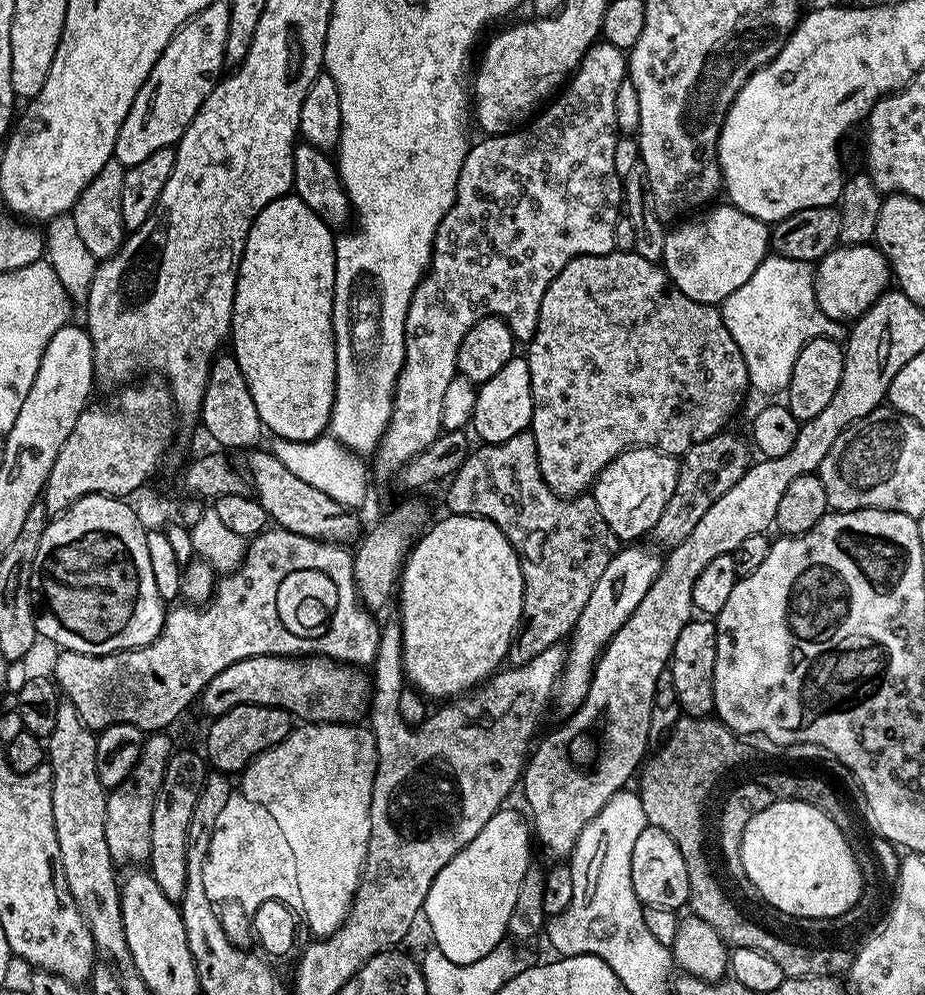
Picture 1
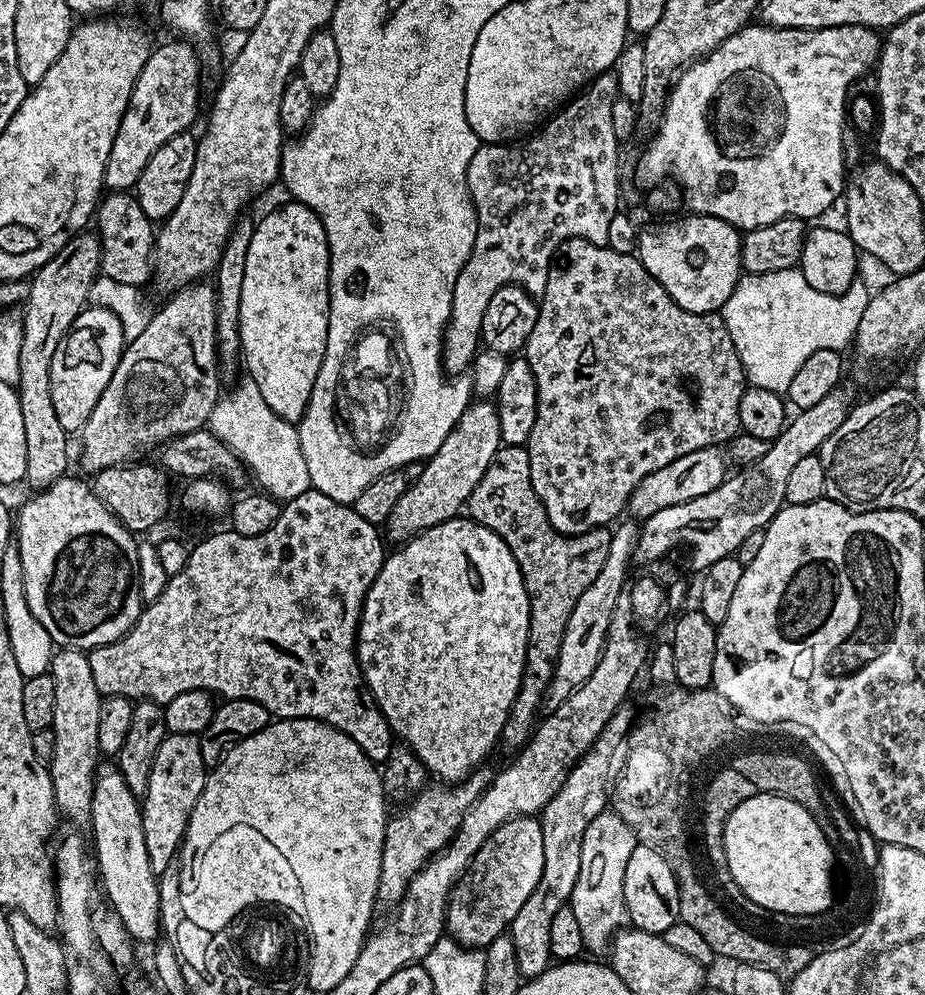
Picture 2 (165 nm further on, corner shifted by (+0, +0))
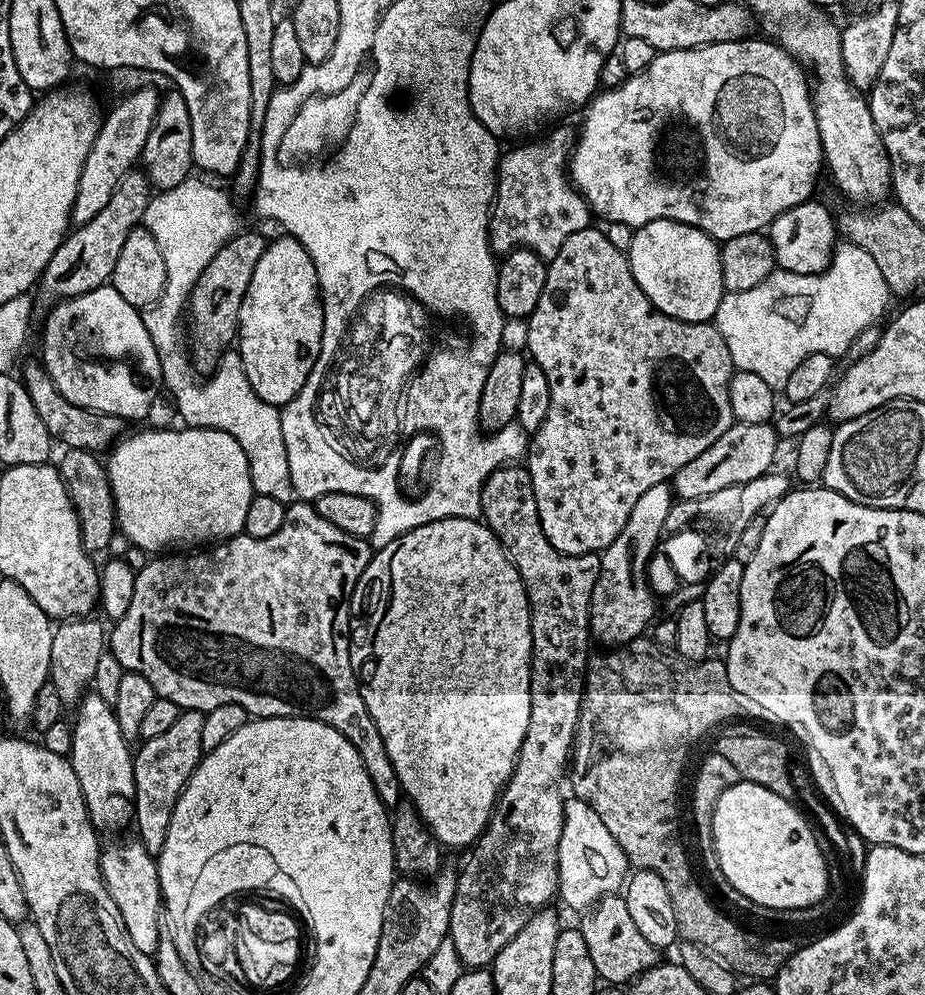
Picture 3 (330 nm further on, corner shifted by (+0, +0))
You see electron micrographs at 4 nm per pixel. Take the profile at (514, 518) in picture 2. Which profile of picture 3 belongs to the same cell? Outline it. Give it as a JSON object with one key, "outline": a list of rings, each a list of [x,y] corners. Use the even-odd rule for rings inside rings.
{"outline":[[[513,462],[504,465],[504,467],[498,470],[494,470],[490,474],[490,478],[486,478],[486,482],[482,486],[480,510],[483,523],[488,525],[488,529],[495,534],[498,543],[504,547],[504,552],[508,556],[509,562],[518,570],[528,595],[528,613],[532,615],[532,669],[530,670],[530,722],[526,726],[526,738],[522,738],[520,756],[516,759],[516,765],[506,782],[506,786],[500,791],[500,798],[496,801],[496,807],[492,809],[492,819],[488,821],[487,826],[484,828],[484,833],[476,839],[476,843],[471,845],[470,851],[467,853],[469,856],[465,858],[464,865],[458,868],[456,872],[456,889],[454,890],[454,898],[450,906],[448,934],[454,944],[454,949],[457,951],[457,957],[465,969],[488,968],[491,965],[492,959],[502,950],[502,946],[506,946],[506,942],[510,942],[510,938],[514,938],[514,934],[518,934],[518,930],[522,930],[522,926],[526,926],[526,922],[530,922],[533,914],[549,907],[553,903],[552,899],[554,901],[557,899],[560,887],[558,842],[562,838],[564,801],[566,799],[566,793],[560,789],[560,783],[563,780],[565,783],[566,769],[570,764],[570,755],[576,738],[576,728],[580,725],[580,706],[584,703],[584,681],[586,679],[586,669],[590,663],[590,651],[588,652],[588,640],[590,641],[590,629],[588,627],[590,598],[594,590],[594,582],[598,582],[598,574],[600,573],[600,557],[597,553],[591,552],[581,556],[571,556],[570,554],[562,554],[558,550],[554,550],[554,546],[550,546],[550,542],[542,530],[542,522],[538,518],[538,502],[534,498],[534,486],[530,482],[530,474],[527,467]]]}

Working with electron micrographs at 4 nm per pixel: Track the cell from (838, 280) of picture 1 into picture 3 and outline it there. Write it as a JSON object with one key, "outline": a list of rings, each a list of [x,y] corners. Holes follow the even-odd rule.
{"outline":[[[817,202],[799,204],[774,218],[774,222],[766,229],[768,241],[772,243],[772,253],[776,259],[777,269],[781,272],[793,272],[799,276],[817,276],[820,272],[825,272],[828,263],[832,261],[832,254],[838,247],[837,225],[834,223],[833,215],[828,214],[827,208]]]}

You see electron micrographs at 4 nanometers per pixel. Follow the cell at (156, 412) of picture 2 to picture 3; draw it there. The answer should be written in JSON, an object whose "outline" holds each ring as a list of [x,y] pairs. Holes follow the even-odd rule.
{"outline":[[[237,231],[220,247],[218,254],[210,258],[210,266],[202,270],[194,290],[188,296],[186,332],[190,337],[193,365],[201,373],[215,372],[221,356],[229,351],[231,344],[228,343],[237,339],[242,298],[246,298],[246,286],[250,286],[250,278],[254,278],[254,266],[258,266],[258,258],[262,258],[268,246],[269,241],[264,240],[260,232]]]}

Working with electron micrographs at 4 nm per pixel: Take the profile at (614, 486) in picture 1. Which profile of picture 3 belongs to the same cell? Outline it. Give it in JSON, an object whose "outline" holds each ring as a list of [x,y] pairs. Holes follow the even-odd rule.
{"outline":[[[733,422],[698,458],[686,462],[682,470],[678,470],[670,481],[670,487],[679,499],[697,500],[710,494],[718,494],[718,490],[726,490],[726,486],[745,484],[773,467],[772,459],[776,456],[778,437],[771,423],[737,424]]]}

